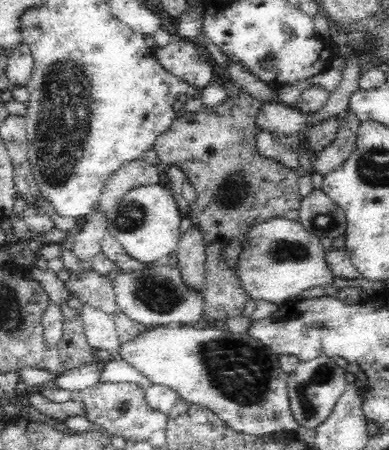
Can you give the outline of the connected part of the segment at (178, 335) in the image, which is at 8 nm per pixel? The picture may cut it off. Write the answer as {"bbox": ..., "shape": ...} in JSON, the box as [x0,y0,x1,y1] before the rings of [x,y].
{"bbox":[119,324,298,434],"shape":[[[196,324],[176,326],[153,326],[136,335],[130,341],[124,341],[119,347],[119,355],[136,371],[139,371],[152,384],[173,389],[180,398],[188,403],[208,407],[215,411],[233,430],[245,434],[272,434],[280,431],[296,431],[298,422],[292,417],[289,408],[287,374],[274,354],[260,340],[246,333],[232,333],[221,325],[208,327]]]}

